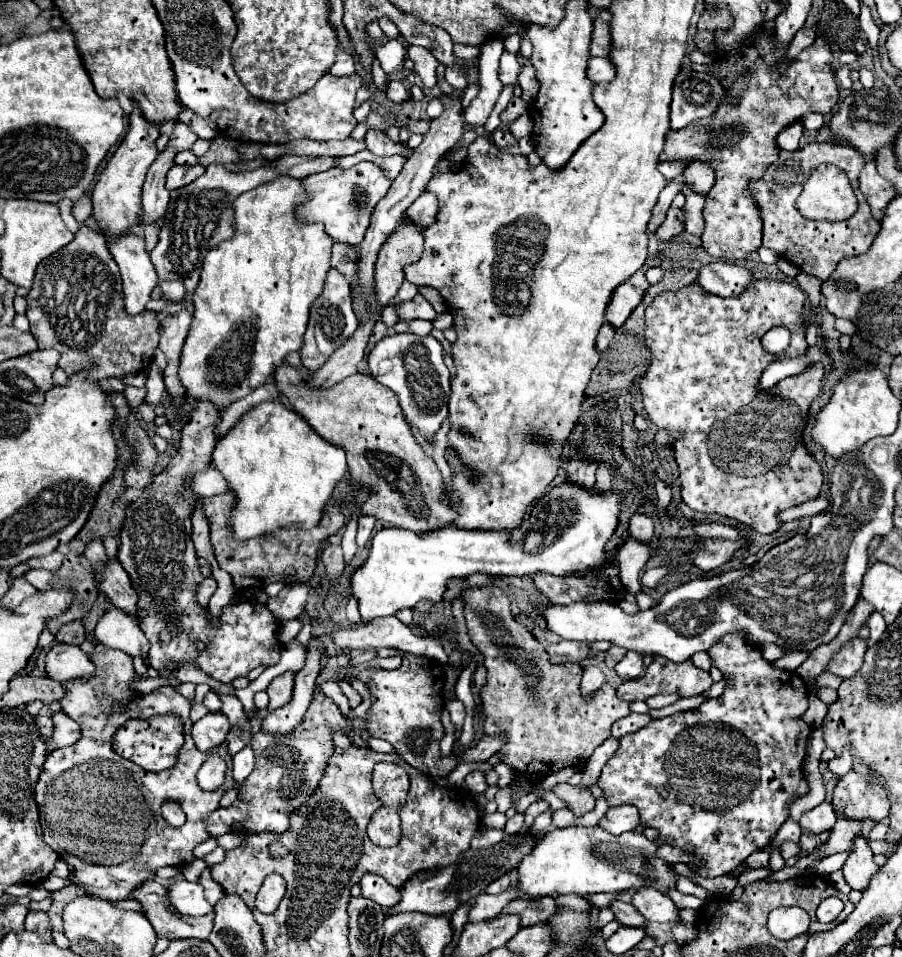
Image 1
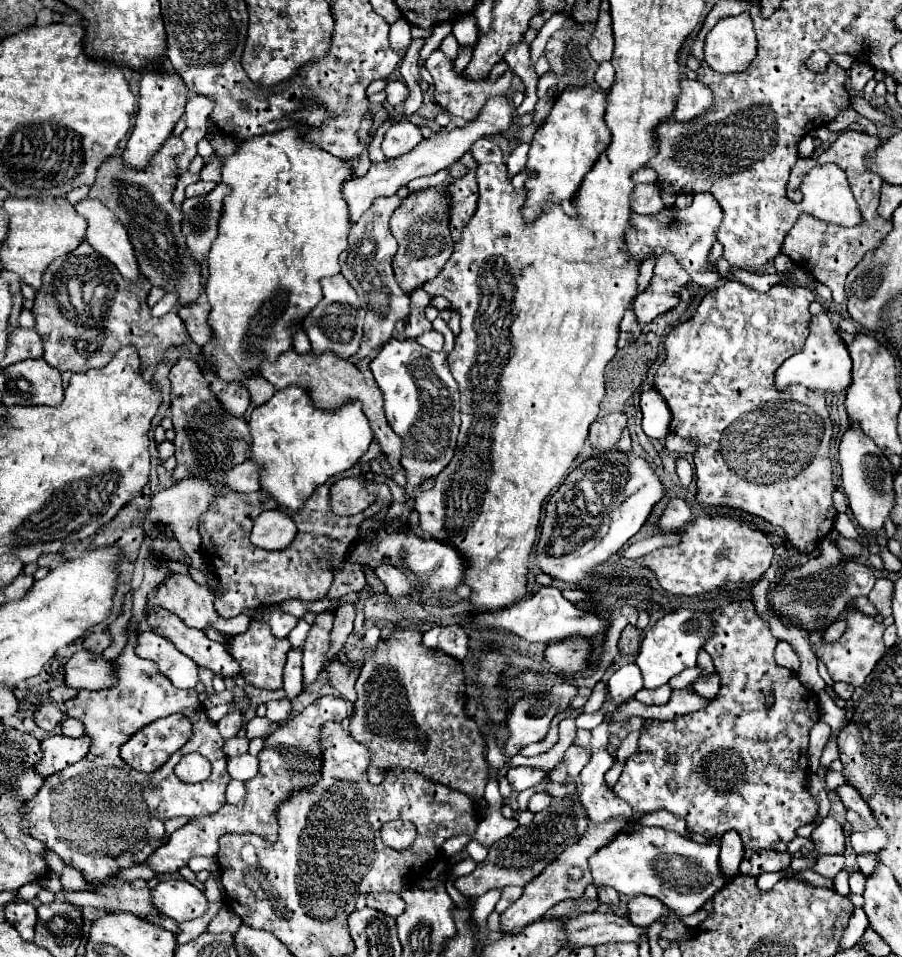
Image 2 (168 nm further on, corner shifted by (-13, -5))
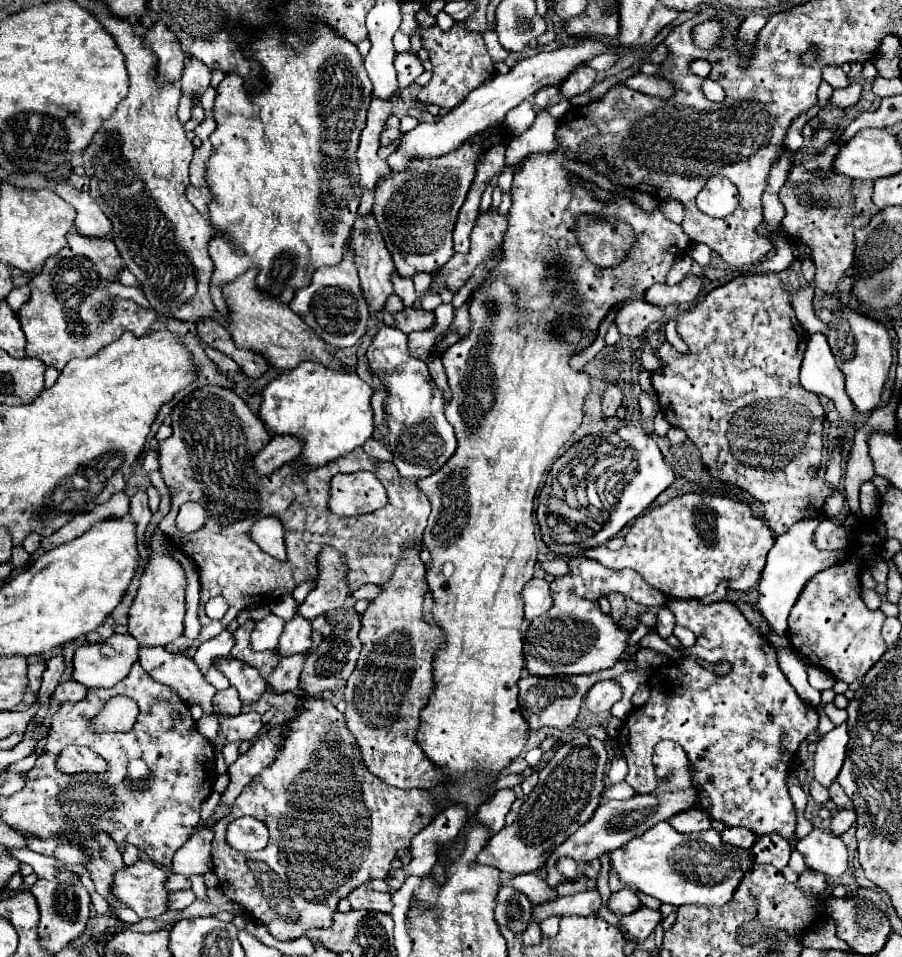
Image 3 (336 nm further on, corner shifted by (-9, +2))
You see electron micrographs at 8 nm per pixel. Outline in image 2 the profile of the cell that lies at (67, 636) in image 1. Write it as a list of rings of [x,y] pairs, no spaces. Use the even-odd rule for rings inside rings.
[[[91,633],[91,635],[87,635],[85,641],[83,641],[83,649],[99,655],[103,649],[109,647],[109,643],[111,643],[111,641],[109,641],[109,637],[107,637],[105,633]]]

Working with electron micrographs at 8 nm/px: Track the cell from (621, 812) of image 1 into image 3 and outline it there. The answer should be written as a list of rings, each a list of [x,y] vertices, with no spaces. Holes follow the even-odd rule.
[[[693,808],[693,810],[687,810],[683,814],[677,814],[675,818],[669,820],[669,824],[677,830],[677,832],[683,832],[683,834],[691,834],[691,832],[701,832],[701,830],[709,830],[711,828],[711,818],[709,814],[699,808]]]

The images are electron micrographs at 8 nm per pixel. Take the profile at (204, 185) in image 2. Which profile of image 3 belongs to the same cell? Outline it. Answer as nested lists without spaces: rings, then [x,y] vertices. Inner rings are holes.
[[[189,186],[189,188],[187,188],[187,198],[189,198],[189,202],[191,202],[201,214],[209,214],[209,202],[213,200],[213,194],[209,192],[209,188]]]

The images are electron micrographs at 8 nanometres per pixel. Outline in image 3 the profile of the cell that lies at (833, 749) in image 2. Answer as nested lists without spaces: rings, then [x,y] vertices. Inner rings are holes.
[[[833,702],[829,703],[829,704],[821,703],[821,710],[823,710],[823,712],[825,712],[825,714],[827,714],[827,716],[829,716],[829,718],[831,719],[832,722],[839,723],[836,725],[840,725],[841,722],[847,721],[848,714],[847,714],[846,709],[836,708],[835,705],[833,704]]]

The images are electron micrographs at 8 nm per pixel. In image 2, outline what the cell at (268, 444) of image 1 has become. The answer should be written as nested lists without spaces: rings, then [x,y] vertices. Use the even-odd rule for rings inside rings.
[[[289,385],[277,391],[267,403],[255,407],[249,419],[249,431],[251,445],[247,459],[259,465],[261,489],[291,511],[299,511],[329,477],[355,467],[373,439],[359,401],[343,405],[341,411],[323,413],[299,385]]]

